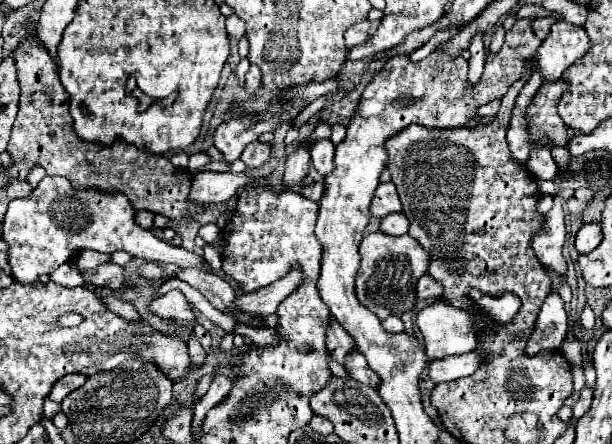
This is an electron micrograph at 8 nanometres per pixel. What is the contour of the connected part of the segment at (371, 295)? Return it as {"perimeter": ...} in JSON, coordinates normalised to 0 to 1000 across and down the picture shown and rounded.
{"perimeter":[[[601,525],[588,547],[592,597],[582,619],[582,669],[601,691],[618,718],[631,718],[637,705],[657,709],[667,700],[680,669],[680,633],[699,610],[696,565],[663,525],[663,529],[631,529]]]}

